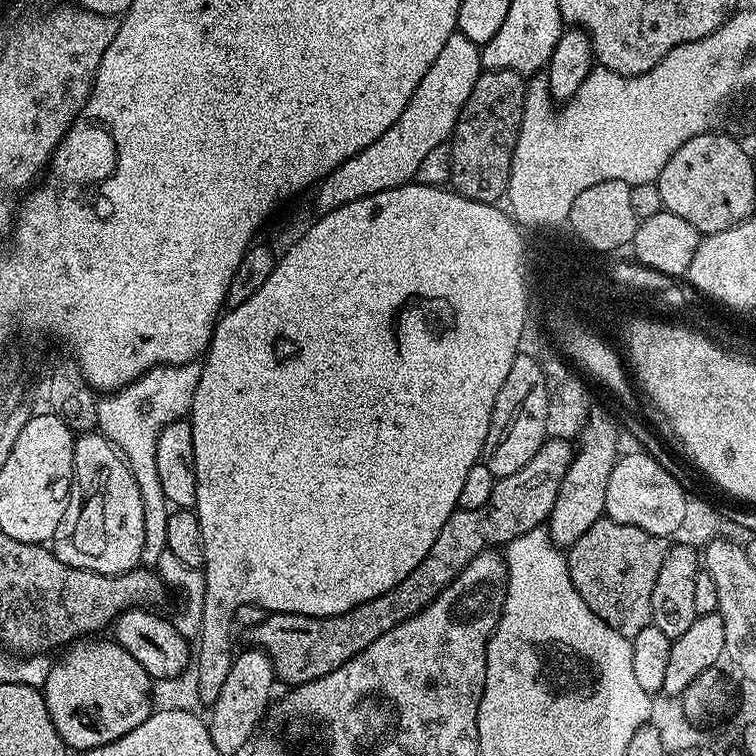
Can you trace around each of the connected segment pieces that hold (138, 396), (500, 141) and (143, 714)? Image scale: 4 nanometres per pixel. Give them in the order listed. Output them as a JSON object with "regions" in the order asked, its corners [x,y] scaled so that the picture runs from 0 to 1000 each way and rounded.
{"regions":[[[[263,480],[213,481],[189,492],[176,508],[168,508],[156,519],[134,522],[127,530],[127,566],[164,604],[172,627],[177,627],[177,638],[183,638],[183,653],[188,653],[188,685],[193,690],[193,712],[188,712],[185,746],[197,754],[205,753],[209,738],[214,738],[214,733],[222,728],[220,690],[225,668],[218,649],[214,648],[208,620],[210,577],[225,560],[242,556],[253,546],[257,516],[262,516],[262,500],[267,500]]],[[[647,90],[636,94],[632,108],[627,108],[627,119],[622,119],[622,130],[616,130],[616,140],[603,163],[603,172],[595,181],[598,198],[597,247],[608,258],[631,265],[639,270],[656,270],[672,254],[672,242],[680,229],[680,213],[685,205],[683,189],[689,189],[690,171],[696,164],[696,106],[689,97],[680,93]]],[[[106,844],[89,853],[79,869],[69,873],[66,897],[61,897],[56,911],[61,939],[66,939],[66,950],[77,966],[79,975],[85,978],[86,985],[91,991],[110,992],[112,989],[128,989],[140,987],[177,966],[177,960],[188,960],[193,950],[201,946],[204,933],[201,933],[201,909],[204,901],[201,896],[183,881],[172,865],[152,845],[127,847],[132,844]]]]}

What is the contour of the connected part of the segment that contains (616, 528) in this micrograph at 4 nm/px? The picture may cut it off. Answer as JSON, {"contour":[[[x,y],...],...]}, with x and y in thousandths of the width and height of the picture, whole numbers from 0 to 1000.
{"contour":[[[795,685],[750,726],[754,770],[759,770],[759,780],[770,786],[770,796],[775,796],[802,828],[835,844],[862,823],[865,770],[870,770],[870,754],[876,754],[885,724],[880,710],[860,706],[844,696],[828,696],[828,690]]]}

